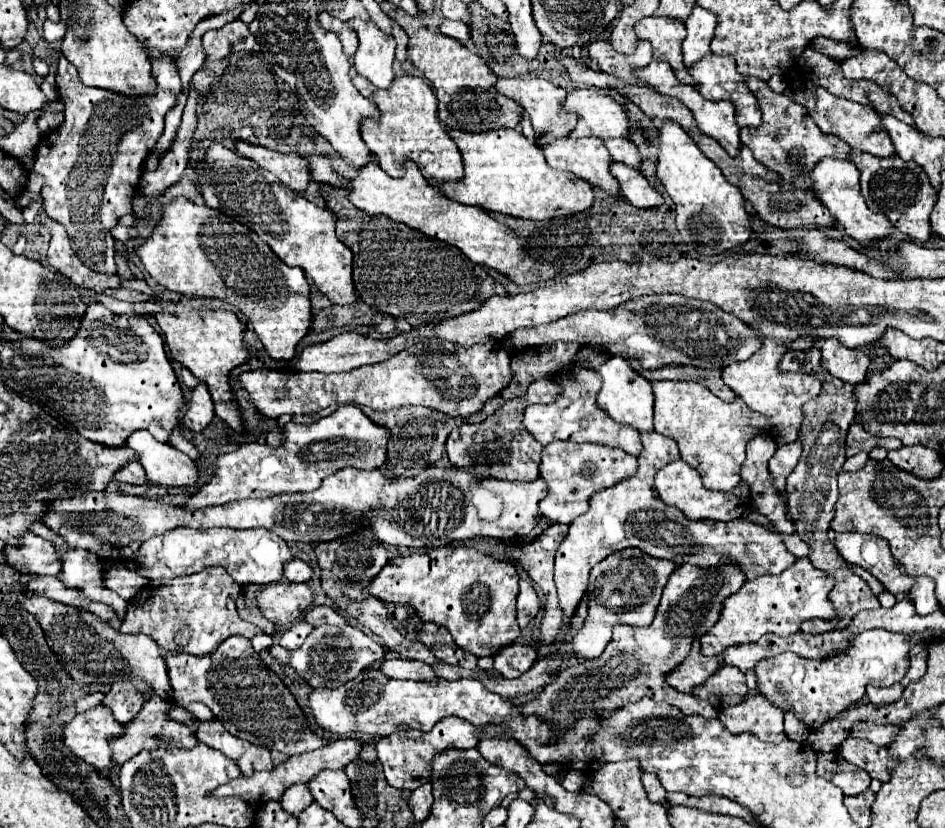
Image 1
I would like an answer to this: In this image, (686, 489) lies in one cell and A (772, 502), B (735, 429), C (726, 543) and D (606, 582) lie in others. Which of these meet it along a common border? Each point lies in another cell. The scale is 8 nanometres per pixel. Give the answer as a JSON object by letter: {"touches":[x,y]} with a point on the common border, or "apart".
{"A":{"touches":[747,487]},"B":{"touches":[702,480]},"C":{"touches":[677,507]},"D":"apart"}

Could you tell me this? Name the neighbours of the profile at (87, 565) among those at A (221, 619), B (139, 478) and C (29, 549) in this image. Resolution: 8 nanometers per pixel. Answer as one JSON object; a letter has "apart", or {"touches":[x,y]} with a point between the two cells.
{"A":{"touches":[125,614]},"B":"apart","C":{"touches":[60,563]}}

